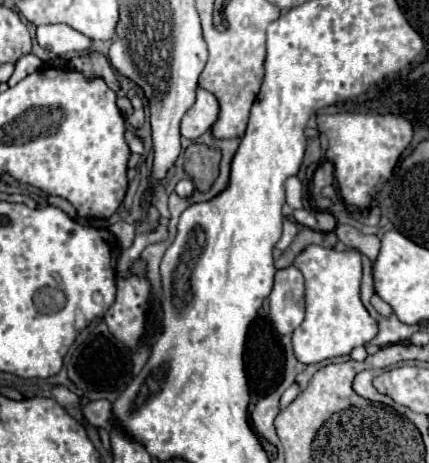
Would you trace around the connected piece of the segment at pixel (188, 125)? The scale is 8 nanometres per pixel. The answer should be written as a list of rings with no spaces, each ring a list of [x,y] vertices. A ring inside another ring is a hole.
[[[198,88],[194,106],[184,114],[184,118],[180,122],[180,134],[184,138],[196,140],[198,136],[202,136],[204,132],[210,130],[210,126],[216,122],[216,118],[218,118],[218,100],[216,100],[216,96],[208,90]]]

